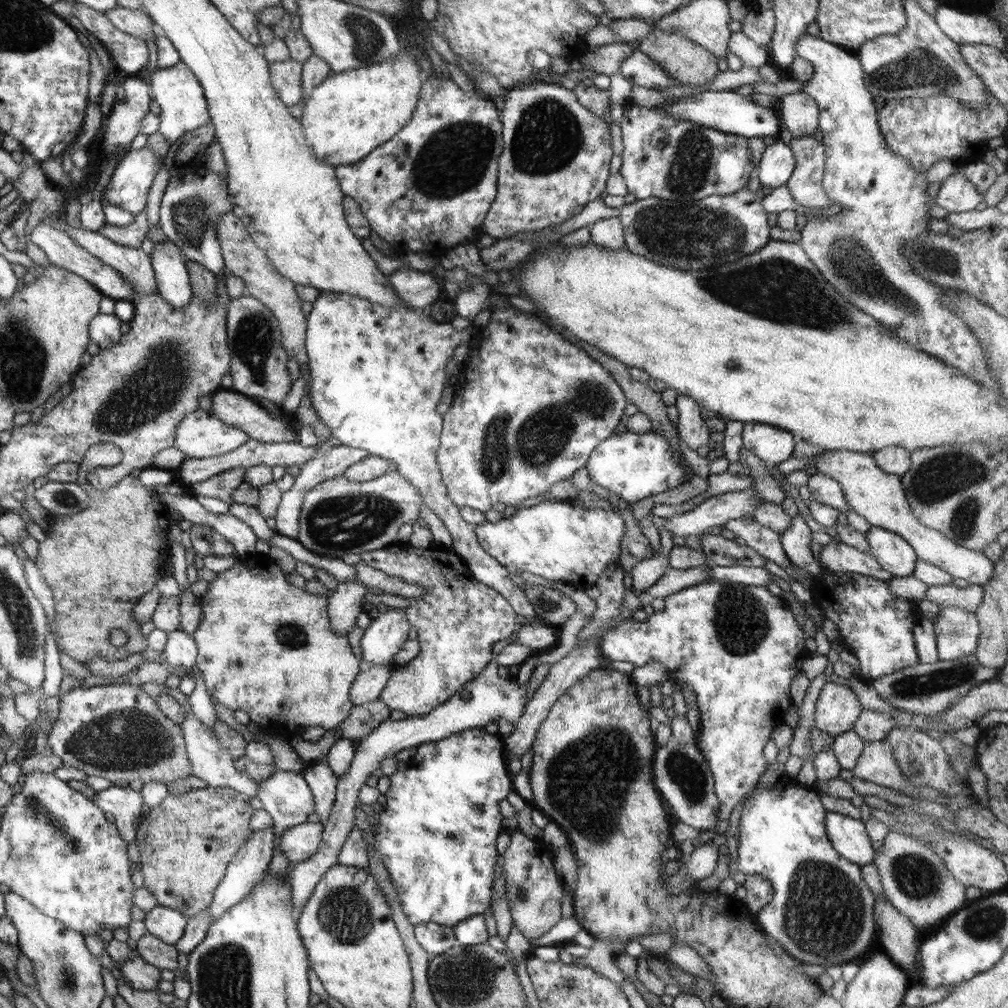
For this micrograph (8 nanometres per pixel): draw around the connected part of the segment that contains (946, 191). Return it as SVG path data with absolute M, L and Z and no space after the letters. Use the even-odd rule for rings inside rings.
M958 172L942 182L936 196L936 205L948 213L960 213L975 210L983 200L984 196L978 193L976 186Z

